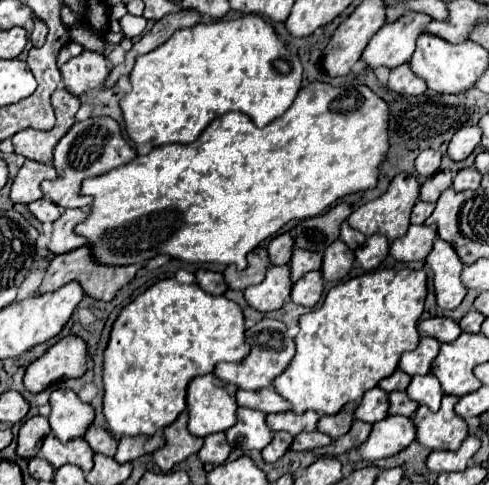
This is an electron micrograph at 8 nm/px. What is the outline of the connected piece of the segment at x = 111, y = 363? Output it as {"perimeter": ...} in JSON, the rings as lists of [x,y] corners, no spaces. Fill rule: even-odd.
{"perimeter":[[[175,278],[159,280],[125,306],[113,324],[103,368],[103,414],[109,430],[121,436],[153,436],[157,430],[175,422],[185,410],[187,384],[195,376],[211,374],[219,362],[239,362],[249,352],[245,342],[245,318],[239,304],[225,296],[209,296],[197,284],[181,284]]]}

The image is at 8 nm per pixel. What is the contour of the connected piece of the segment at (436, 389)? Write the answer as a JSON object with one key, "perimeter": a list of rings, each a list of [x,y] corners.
{"perimeter":[[[425,374],[425,376],[411,378],[411,384],[407,386],[407,396],[419,404],[429,406],[435,412],[435,410],[439,410],[443,390],[441,390],[439,380],[433,374]]]}

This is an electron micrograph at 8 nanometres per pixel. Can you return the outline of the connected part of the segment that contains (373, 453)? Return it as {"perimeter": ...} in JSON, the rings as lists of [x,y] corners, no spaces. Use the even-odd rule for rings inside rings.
{"perimeter":[[[387,416],[373,424],[373,432],[365,444],[357,450],[363,460],[375,462],[381,458],[389,458],[403,448],[407,448],[415,440],[415,424],[407,416]]]}

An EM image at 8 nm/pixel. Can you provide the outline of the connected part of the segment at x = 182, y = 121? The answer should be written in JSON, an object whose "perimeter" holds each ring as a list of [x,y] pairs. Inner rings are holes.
{"perimeter":[[[245,14],[233,20],[195,24],[177,30],[165,44],[137,58],[129,74],[131,92],[127,92],[119,102],[125,132],[135,144],[189,144],[209,126],[211,120],[231,110],[249,116],[257,128],[267,126],[293,104],[301,88],[301,72],[299,56],[283,46],[271,24],[261,16]]]}

